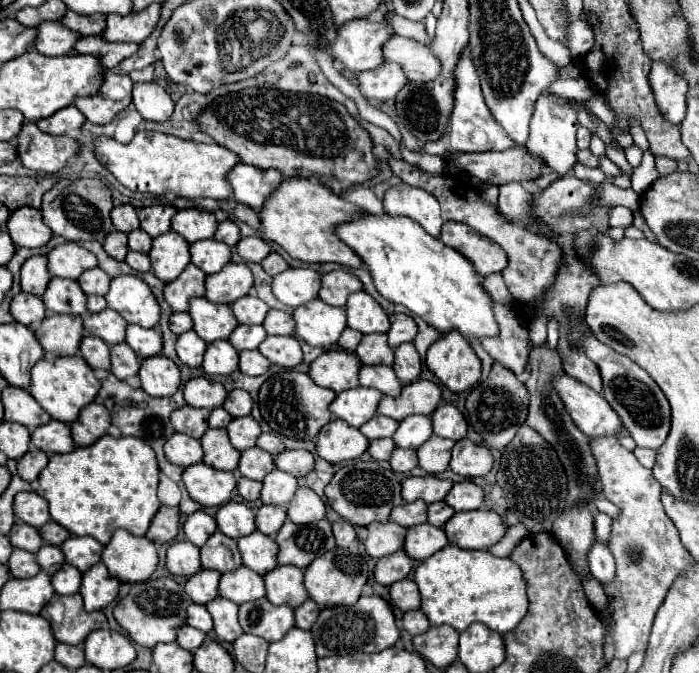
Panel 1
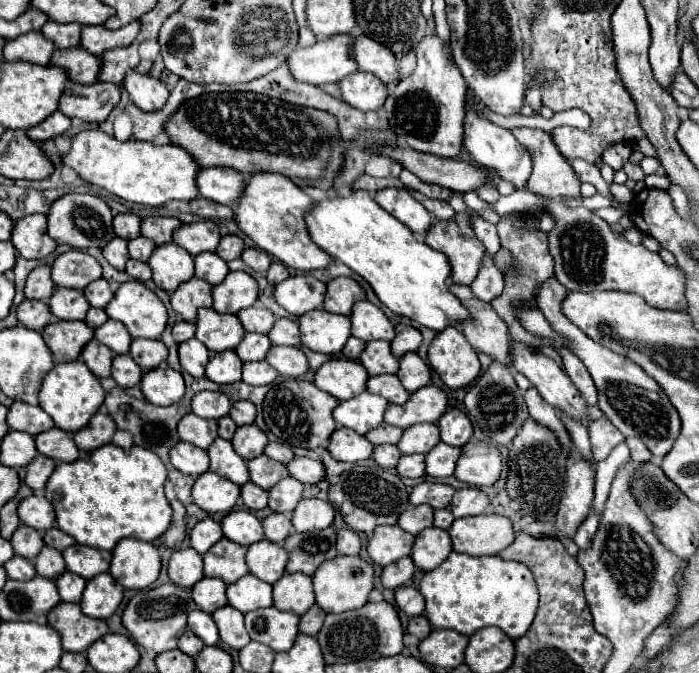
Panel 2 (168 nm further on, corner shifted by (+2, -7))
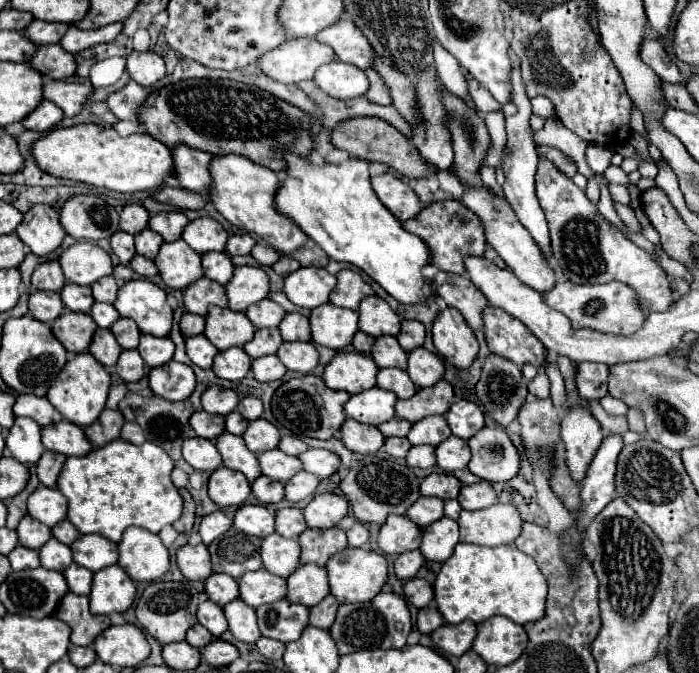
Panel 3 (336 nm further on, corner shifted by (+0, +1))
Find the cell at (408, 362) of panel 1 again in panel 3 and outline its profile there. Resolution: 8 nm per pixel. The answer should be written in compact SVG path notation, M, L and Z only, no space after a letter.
M423 346L409 352L407 374L415 382L417 388L433 386L435 382L439 382L443 378L443 372L445 372L443 360L437 354L425 350Z

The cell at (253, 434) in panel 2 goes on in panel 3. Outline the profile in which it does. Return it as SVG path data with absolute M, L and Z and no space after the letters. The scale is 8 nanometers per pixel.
M259 418L259 420L251 420L247 430L241 434L247 448L255 454L261 454L261 452L267 452L267 450L273 450L277 448L279 440L281 440L281 434L279 430L267 422L265 418Z

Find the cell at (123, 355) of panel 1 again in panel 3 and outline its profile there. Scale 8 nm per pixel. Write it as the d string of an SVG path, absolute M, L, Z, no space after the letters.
M123 350L117 360L115 372L125 382L139 382L145 376L145 362L137 350Z

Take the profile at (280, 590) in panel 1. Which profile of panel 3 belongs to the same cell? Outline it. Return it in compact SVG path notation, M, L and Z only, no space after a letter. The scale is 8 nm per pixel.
M301 564L287 578L287 600L303 604L307 608L315 606L329 594L327 572L315 564Z

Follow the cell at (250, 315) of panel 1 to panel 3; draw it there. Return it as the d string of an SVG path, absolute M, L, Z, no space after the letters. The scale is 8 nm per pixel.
M265 298L257 304L251 304L245 314L255 328L275 328L283 320L285 310L271 298Z

